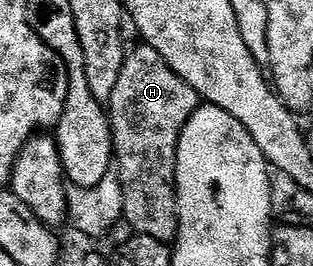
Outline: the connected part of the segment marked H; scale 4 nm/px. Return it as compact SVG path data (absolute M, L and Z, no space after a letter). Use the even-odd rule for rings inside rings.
M139 43L135 50L131 49L126 54L109 102L109 120L113 161L117 166L119 185L123 189L122 220L128 221L140 237L171 243L179 232L179 215L175 204L175 156L181 131L200 104L201 98L193 91L193 87L177 76L153 47Z

